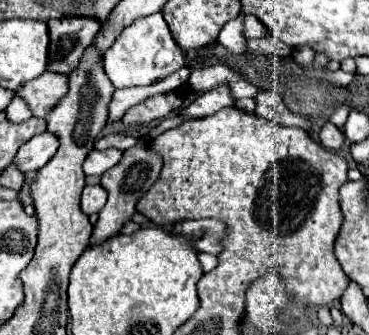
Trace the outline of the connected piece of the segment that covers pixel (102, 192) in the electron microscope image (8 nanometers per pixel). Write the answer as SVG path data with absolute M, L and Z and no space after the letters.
M86 185L82 191L82 211L86 215L98 213L106 203L106 189L102 189L102 185Z

